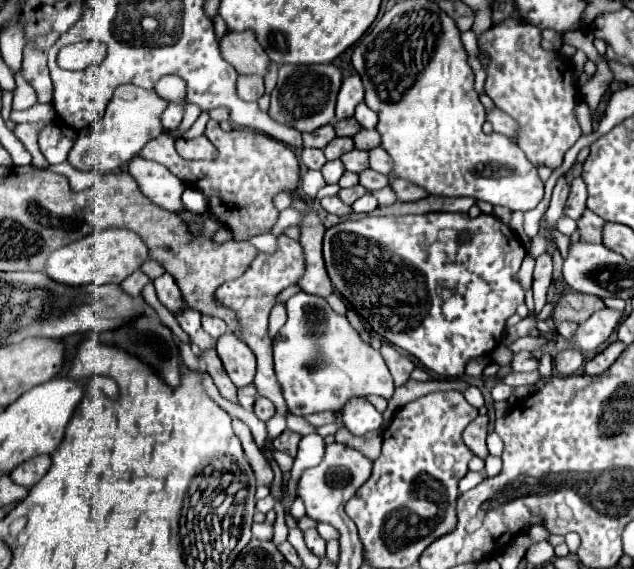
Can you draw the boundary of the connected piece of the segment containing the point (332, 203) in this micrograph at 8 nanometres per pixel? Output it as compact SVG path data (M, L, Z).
M332 196L332 198L322 198L320 200L322 208L330 214L336 214L336 216L348 216L350 214L350 206L346 206L338 196Z

